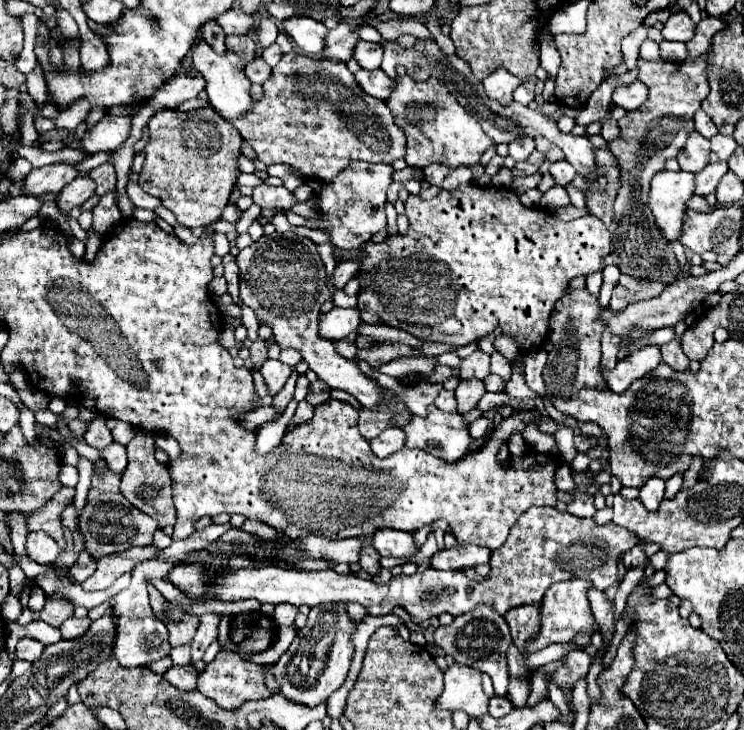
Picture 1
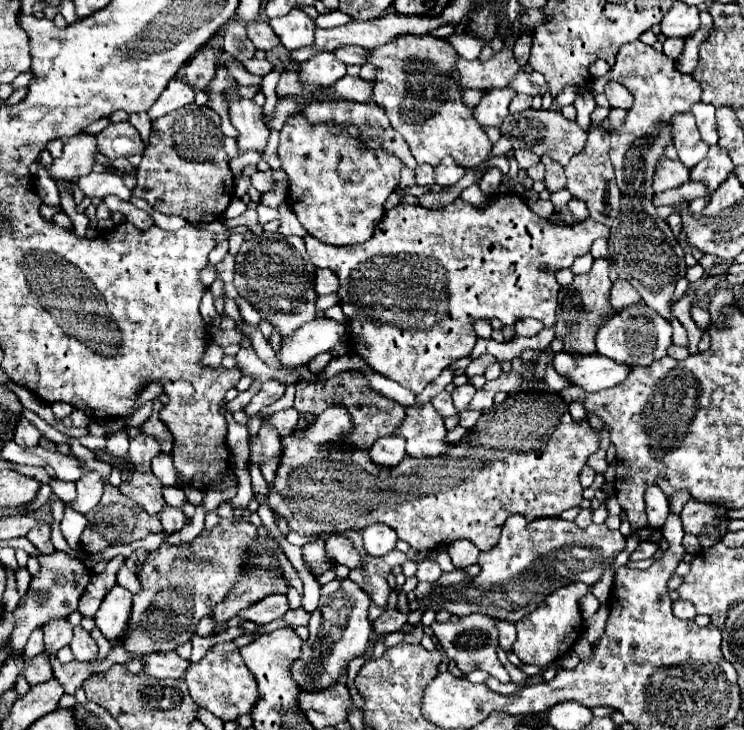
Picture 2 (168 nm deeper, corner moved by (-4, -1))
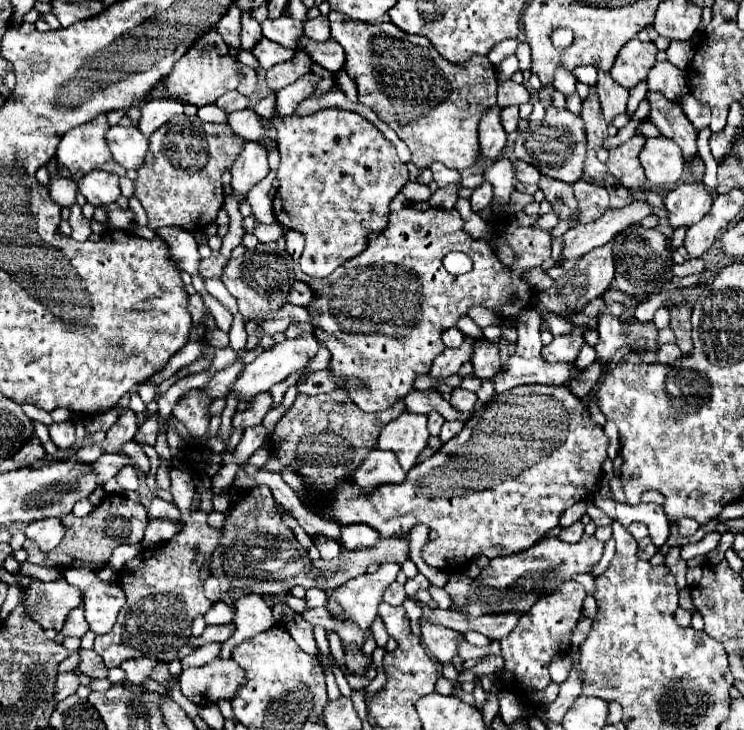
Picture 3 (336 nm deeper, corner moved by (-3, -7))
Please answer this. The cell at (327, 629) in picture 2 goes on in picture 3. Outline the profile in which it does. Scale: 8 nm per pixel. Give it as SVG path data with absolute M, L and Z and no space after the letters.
M385 562L375 574L361 574L345 582L329 596L327 610L333 618L353 620L361 630L367 630L377 616L385 588L395 580L399 570L397 562Z

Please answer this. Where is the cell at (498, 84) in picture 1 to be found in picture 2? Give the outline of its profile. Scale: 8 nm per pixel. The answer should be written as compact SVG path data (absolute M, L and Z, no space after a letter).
M496 88L488 94L482 96L480 104L474 108L474 118L476 122L484 126L502 126L504 118L508 116L508 104L514 98L514 92L510 88Z

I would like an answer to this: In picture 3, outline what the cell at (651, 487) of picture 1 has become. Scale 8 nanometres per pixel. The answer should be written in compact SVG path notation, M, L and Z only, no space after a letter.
M616 502L617 520L629 526L631 522L643 522L649 528L649 536L657 548L661 548L669 536L669 520L663 512L661 504L639 504L629 506Z

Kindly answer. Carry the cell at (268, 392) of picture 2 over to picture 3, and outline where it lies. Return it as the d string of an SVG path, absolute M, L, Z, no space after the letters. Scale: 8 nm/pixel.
M269 392L257 394L255 398L249 400L249 406L243 412L237 412L233 416L233 426L241 426L241 428L249 428L249 426L257 426L261 424L263 416L271 410L273 406L273 398Z

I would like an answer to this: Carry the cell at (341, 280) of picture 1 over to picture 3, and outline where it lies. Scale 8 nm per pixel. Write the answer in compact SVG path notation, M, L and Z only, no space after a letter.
M295 282L289 290L289 296L287 296L287 302L289 304L299 304L299 306L309 306L311 304L311 298L315 298L311 286L307 286L305 282Z

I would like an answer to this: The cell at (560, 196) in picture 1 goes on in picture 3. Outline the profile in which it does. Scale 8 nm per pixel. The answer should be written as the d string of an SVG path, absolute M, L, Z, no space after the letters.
M639 198L621 210L607 210L601 218L589 224L571 228L569 232L563 234L563 240L565 240L563 258L577 258L597 246L607 244L617 232L623 232L631 224L641 222L651 212L653 208L649 206L649 202Z

